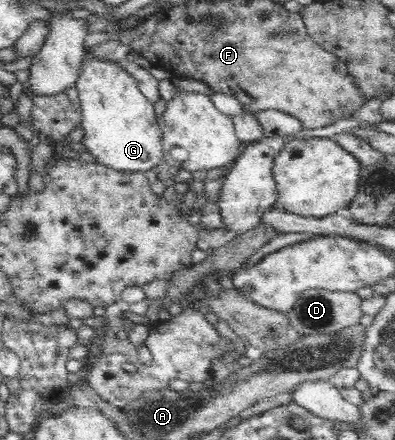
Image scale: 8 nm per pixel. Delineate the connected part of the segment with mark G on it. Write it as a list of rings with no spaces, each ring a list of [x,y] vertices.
[[[85,60],[85,70],[79,76],[75,86],[81,98],[82,122],[84,136],[81,143],[87,152],[95,156],[97,164],[109,170],[123,174],[146,174],[167,161],[167,154],[163,150],[162,131],[157,123],[154,105],[145,99],[135,80],[127,75],[115,63],[90,62]]]

